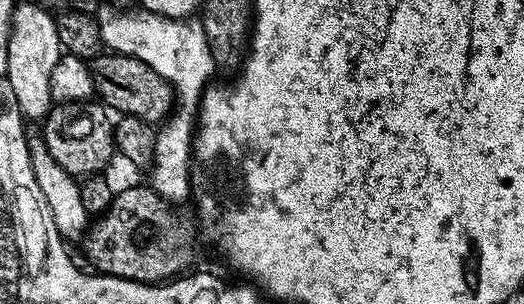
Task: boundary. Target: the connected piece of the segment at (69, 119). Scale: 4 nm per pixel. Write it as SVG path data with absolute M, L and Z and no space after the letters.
M102 102L56 103L47 112L47 118L42 120L41 138L49 149L49 157L53 157L53 161L57 161L65 173L88 177L106 172L111 158L116 158L112 126L112 116Z

